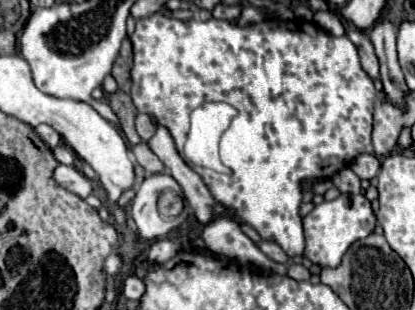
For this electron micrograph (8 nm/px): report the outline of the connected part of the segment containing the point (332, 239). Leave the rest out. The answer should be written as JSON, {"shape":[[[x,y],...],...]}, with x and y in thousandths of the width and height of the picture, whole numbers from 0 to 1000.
{"shape":[[[822,623],[802,648],[778,648],[759,661],[759,674],[730,706],[730,752],[735,752],[735,816],[730,823],[764,855],[807,861],[817,855],[841,790],[855,784],[860,771],[884,765],[904,739],[904,726],[908,726],[904,687],[875,623],[865,629]]]}

